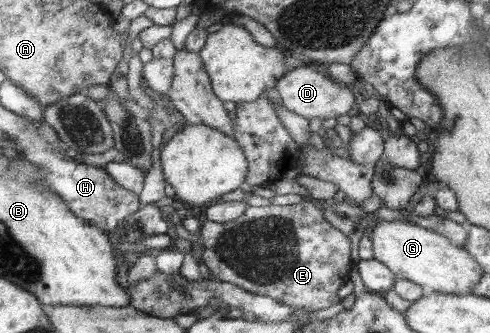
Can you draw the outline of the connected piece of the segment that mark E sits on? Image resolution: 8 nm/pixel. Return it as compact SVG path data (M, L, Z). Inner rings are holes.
M308 200L292 205L249 206L236 220L202 222L199 232L204 246L202 260L214 279L238 285L246 292L273 297L292 308L320 310L334 306L340 302L340 288L348 283L348 272L352 266L351 240L324 218L322 209Z

